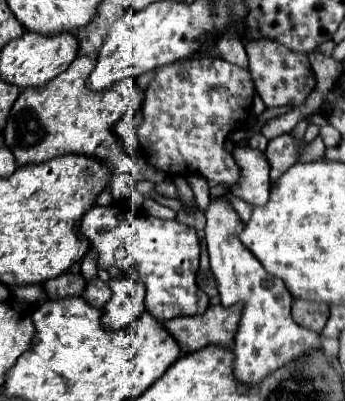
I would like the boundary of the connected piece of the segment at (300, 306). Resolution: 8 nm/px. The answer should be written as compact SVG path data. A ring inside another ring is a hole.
M294 300L292 302L292 318L296 324L300 324L308 330L322 332L322 328L326 326L326 320L328 320L328 306L318 304L318 302Z

